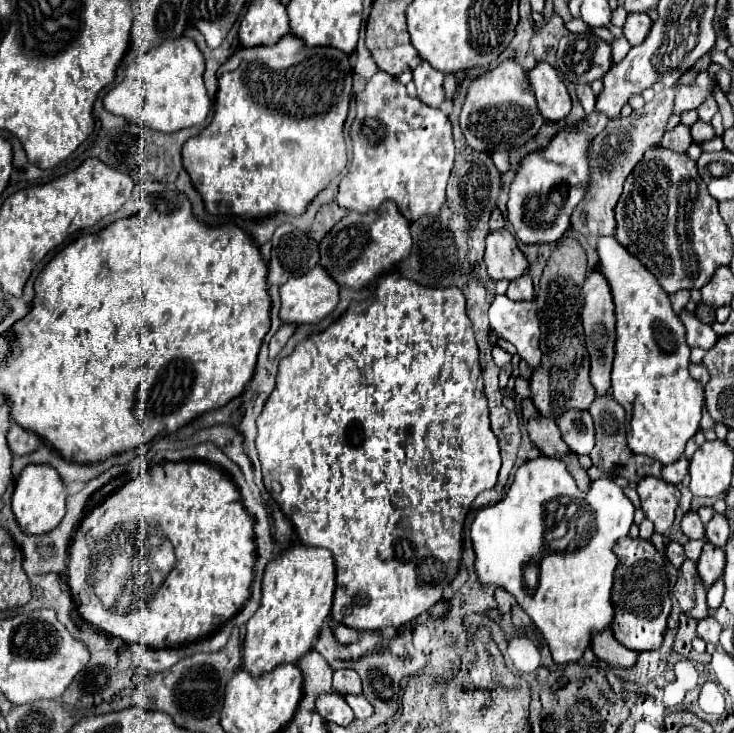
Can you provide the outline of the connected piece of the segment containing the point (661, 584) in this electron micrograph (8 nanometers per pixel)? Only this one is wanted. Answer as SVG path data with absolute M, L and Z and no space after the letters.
M622 539L616 545L616 555L620 559L614 575L612 587L612 605L614 605L614 637L628 649L650 651L662 645L662 635L666 631L666 621L670 615L670 579L664 565L664 559L644 539Z

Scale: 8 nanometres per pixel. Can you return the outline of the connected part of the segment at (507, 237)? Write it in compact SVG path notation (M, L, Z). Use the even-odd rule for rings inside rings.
M500 229L488 233L486 237L486 253L484 263L488 267L488 275L494 283L506 279L514 281L528 273L528 261L518 249L518 241L512 237L508 229Z

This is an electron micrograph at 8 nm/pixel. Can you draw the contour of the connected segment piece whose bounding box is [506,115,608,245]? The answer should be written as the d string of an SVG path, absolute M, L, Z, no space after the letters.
M598 115L598 121L594 125L584 121L578 127L564 129L550 141L550 145L544 151L530 153L520 163L520 169L516 171L516 177L514 177L512 187L510 187L510 199L508 199L508 209L506 209L506 219L510 221L510 225L514 229L514 237L518 241L522 241L526 245L536 245L536 243L558 243L564 237L564 233L570 227L570 215L572 215L574 207L580 203L580 199L586 193L586 185L588 185L588 147L592 143L592 139L604 129L606 121L608 119L604 115Z

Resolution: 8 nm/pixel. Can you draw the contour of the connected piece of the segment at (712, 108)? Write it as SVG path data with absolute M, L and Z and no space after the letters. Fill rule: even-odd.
M708 97L700 107L698 107L698 115L700 115L700 121L704 123L710 123L712 117L718 113L718 105L714 101L714 97Z

